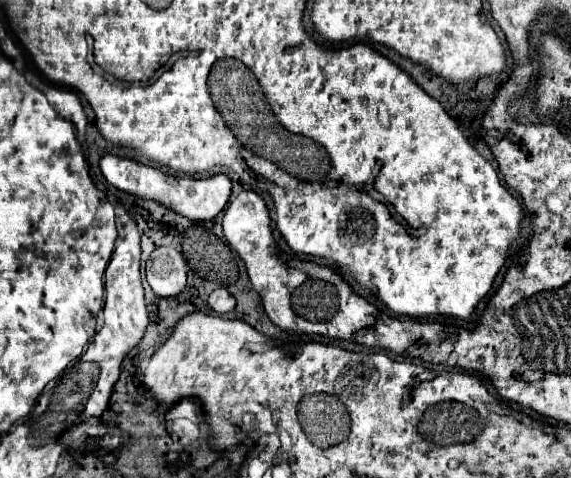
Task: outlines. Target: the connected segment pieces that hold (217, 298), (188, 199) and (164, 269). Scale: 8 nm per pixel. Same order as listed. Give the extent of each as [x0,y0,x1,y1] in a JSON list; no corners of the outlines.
[[208,287,236,313],[100,153,230,221],[146,247,186,297]]

